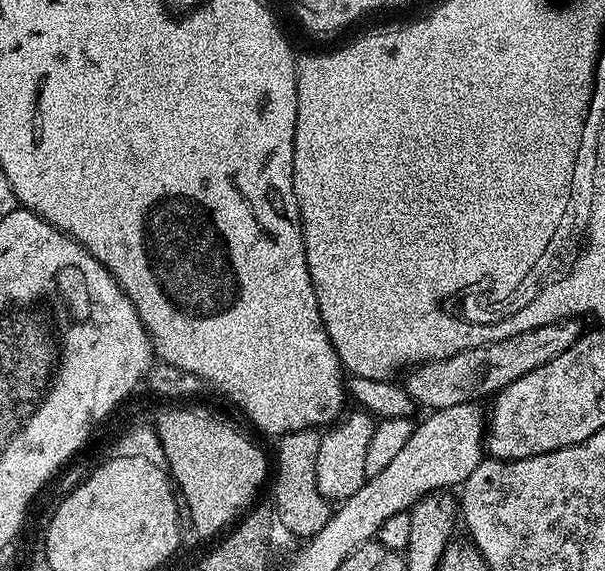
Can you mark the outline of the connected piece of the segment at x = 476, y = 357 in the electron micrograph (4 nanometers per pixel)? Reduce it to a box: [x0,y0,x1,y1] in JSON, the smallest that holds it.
[404,318,584,412]

